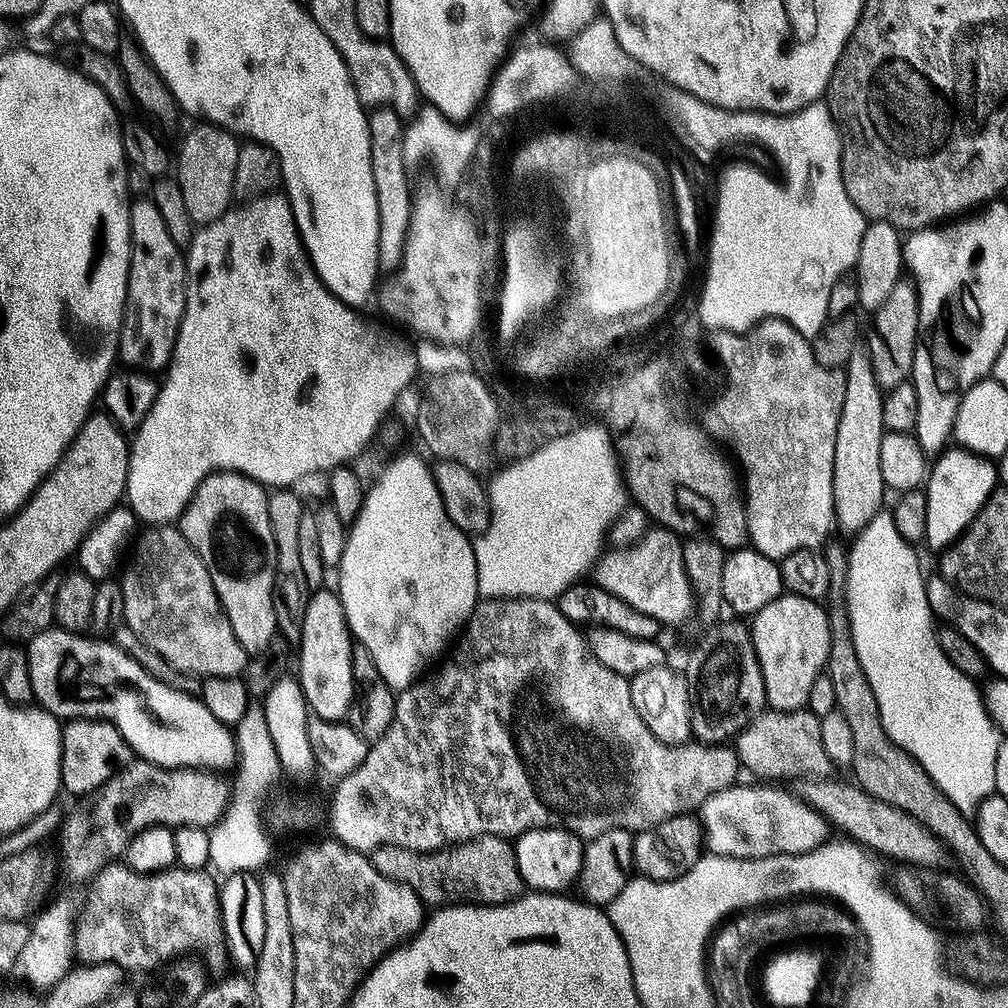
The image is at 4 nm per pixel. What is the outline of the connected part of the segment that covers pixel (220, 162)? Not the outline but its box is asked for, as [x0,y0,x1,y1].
[174,122,241,226]

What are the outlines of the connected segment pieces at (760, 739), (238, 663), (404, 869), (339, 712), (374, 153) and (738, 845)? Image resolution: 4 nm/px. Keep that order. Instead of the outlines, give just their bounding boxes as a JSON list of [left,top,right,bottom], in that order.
[[734,710,833,782],[120,524,250,678],[370,836,526,906],[298,591,358,721],[368,106,412,269],[698,782,830,860]]

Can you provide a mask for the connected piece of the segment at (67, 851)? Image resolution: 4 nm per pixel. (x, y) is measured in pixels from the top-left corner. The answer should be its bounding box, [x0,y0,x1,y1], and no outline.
[58,759,230,881]

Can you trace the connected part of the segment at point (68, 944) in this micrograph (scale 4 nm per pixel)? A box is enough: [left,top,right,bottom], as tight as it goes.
[15,892,82,990]

